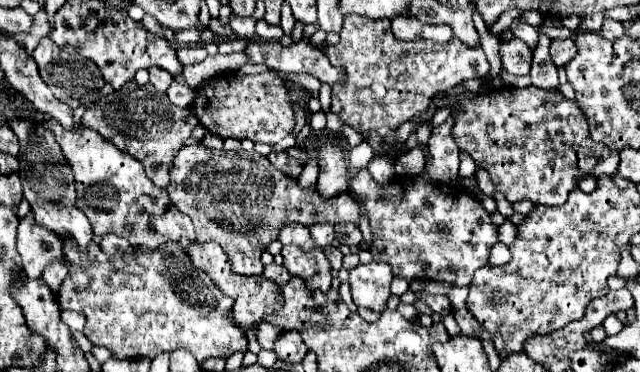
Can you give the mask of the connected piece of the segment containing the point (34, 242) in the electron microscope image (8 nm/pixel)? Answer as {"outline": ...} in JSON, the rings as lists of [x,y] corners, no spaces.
{"outline":[[[32,213],[19,218],[17,253],[21,255],[23,271],[27,271],[29,277],[41,277],[43,269],[55,259],[61,263],[67,263],[63,245],[57,239],[57,235],[47,229],[41,229]]]}

